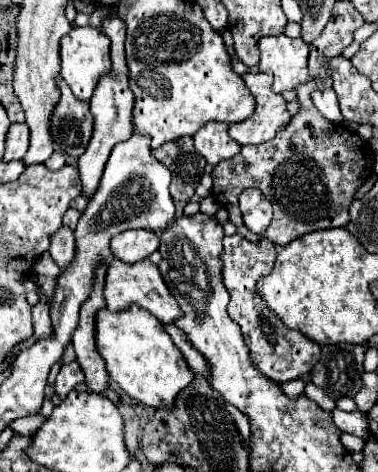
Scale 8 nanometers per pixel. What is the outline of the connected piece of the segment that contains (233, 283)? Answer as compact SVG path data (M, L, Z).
M233 235L233 237L225 237L223 239L223 283L231 295L231 301L229 301L229 315L233 321L239 323L241 327L241 333L243 333L243 339L245 339L245 345L249 347L249 353L251 353L251 363L255 369L259 369L265 377L269 377L271 381L275 383L285 383L285 381L291 381L291 379L299 379L303 375L307 375L315 365L317 365L317 359L321 355L321 347L307 339L301 331L293 331L289 327L285 327L281 323L281 319L277 317L275 311L269 309L269 305L263 301L263 297L257 293L255 289L255 283L263 277L263 275L269 275L269 271L273 269L273 263L275 263L275 257L277 257L277 251L275 251L275 245L269 243L267 239L259 239L257 243L251 243L249 239L241 237L241 235Z

